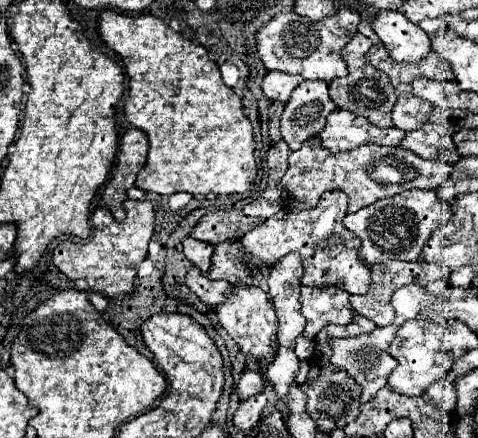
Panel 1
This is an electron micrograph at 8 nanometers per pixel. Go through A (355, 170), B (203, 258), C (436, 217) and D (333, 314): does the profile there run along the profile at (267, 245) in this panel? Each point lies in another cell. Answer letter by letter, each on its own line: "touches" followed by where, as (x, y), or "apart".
A: touches (319, 199)
B: apart
C: touches (359, 245)
D: touches (327, 286)

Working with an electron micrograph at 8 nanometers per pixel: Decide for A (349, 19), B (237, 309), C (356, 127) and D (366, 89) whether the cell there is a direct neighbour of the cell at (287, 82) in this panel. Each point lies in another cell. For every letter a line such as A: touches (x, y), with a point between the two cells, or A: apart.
A: touches (288, 73)
B: apart
C: apart
D: apart

